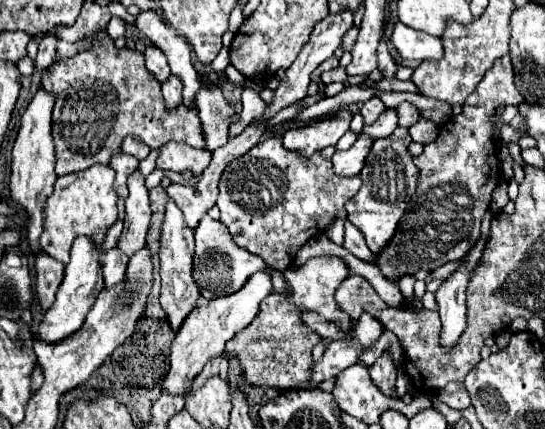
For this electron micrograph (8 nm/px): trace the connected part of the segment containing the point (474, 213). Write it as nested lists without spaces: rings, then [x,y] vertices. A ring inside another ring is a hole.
[[[500,57],[478,83],[476,91],[468,95],[462,113],[440,127],[434,143],[424,145],[424,153],[414,159],[420,169],[418,189],[412,197],[416,209],[404,211],[396,235],[388,241],[384,251],[376,253],[376,267],[388,281],[396,283],[404,275],[414,277],[420,269],[434,271],[448,261],[458,261],[472,249],[472,243],[478,241],[482,217],[500,181],[498,145],[492,125],[494,111],[498,105],[518,105],[522,101],[524,97],[514,87],[510,57]]]

